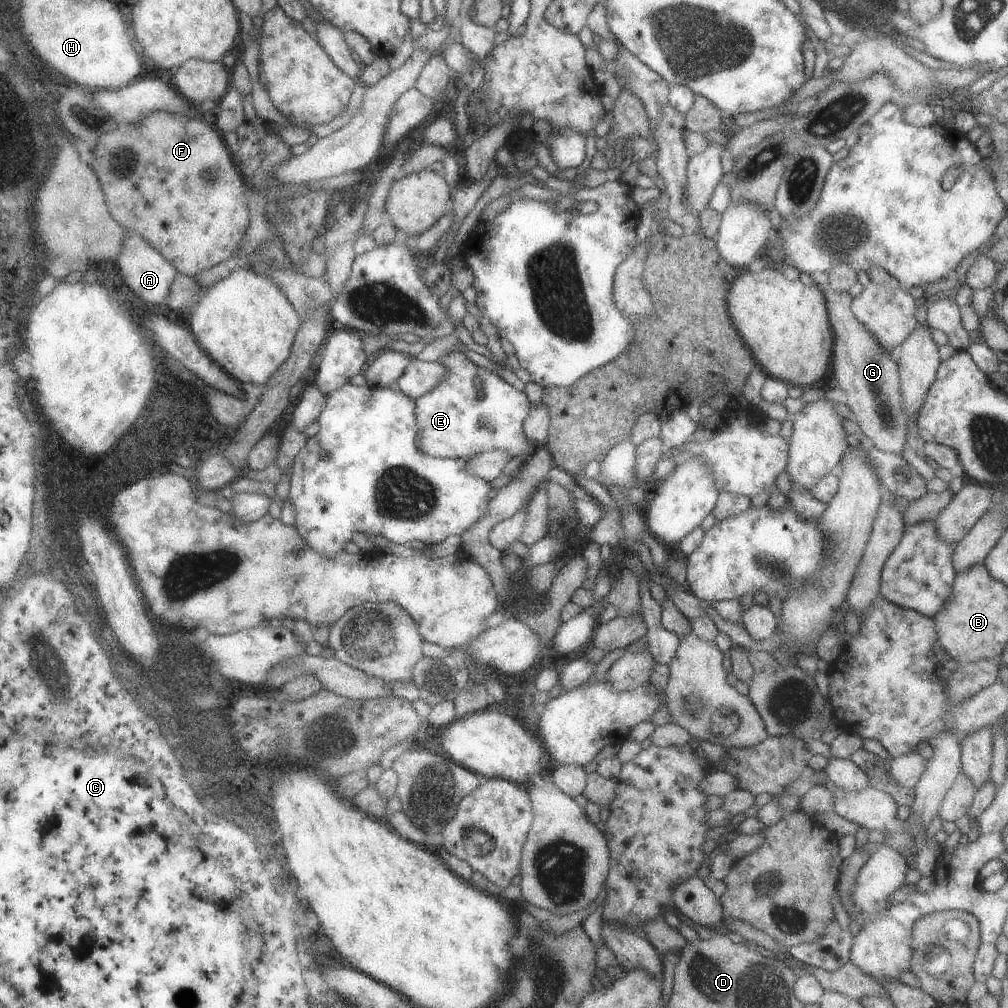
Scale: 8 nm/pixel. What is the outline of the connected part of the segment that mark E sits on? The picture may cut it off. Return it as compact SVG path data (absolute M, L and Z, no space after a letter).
M455 353L439 361L446 374L442 382L425 396L416 399L416 448L424 454L442 458L463 458L481 454L492 449L506 450L516 457L526 447L524 423L530 412L528 396L505 382L486 368L471 362L464 353Z

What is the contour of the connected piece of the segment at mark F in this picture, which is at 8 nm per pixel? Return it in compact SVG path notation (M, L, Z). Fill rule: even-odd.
M157 111L146 114L146 117L135 124L122 124L119 128L114 128L114 131L103 135L98 140L98 146L92 150L90 166L94 168L96 176L100 178L110 216L120 226L123 226L124 230L130 233L135 232L142 240L146 240L154 250L158 250L164 256L164 260L168 260L179 273L186 274L186 276L196 277L196 274L204 272L206 268L212 268L212 266L235 256L239 249L242 251L243 239L251 222L250 210L248 209L246 194L244 194L244 184L242 184L243 176L235 165L231 150L228 146L224 146L220 137L221 134L214 131L209 123L203 122L199 113L183 116Z

